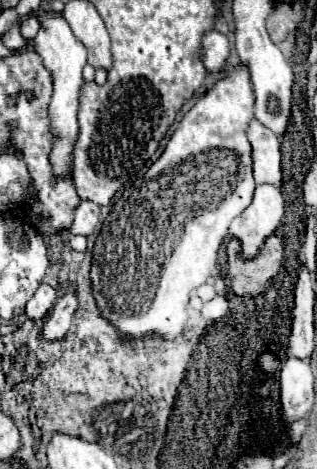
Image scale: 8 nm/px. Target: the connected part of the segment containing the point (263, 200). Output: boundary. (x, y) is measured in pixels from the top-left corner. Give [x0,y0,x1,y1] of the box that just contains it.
[229,184,283,258]

